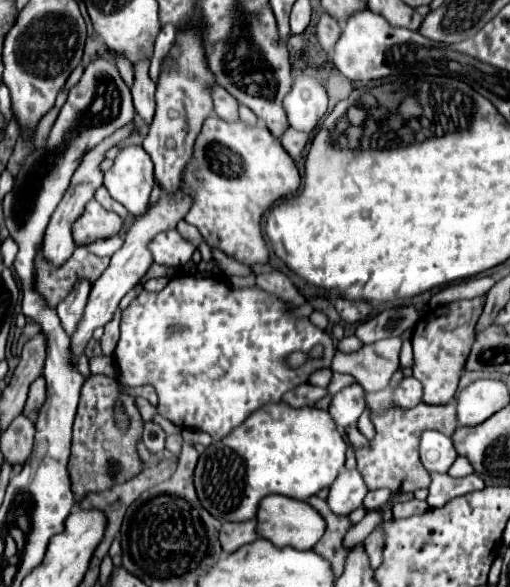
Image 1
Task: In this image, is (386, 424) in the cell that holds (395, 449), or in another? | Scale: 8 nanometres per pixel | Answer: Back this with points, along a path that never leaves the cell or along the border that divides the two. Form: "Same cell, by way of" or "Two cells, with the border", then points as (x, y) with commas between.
Same cell, by way of (388, 437)

